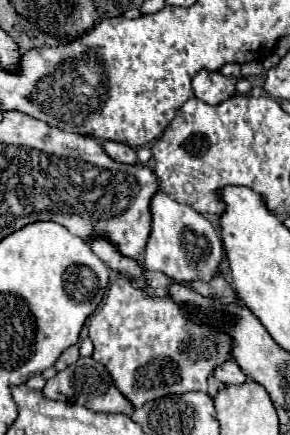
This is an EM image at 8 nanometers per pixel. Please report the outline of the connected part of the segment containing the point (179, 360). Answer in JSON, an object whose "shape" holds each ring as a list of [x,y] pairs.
{"shape":[[[141,258],[137,264],[143,268],[145,284],[137,288],[127,276],[117,272],[117,278],[107,288],[103,304],[89,316],[89,338],[95,346],[93,358],[109,370],[115,386],[133,402],[135,408],[167,394],[185,394],[193,390],[207,392],[207,378],[215,368],[233,360],[233,338],[225,326],[235,324],[235,316],[221,310],[217,324],[195,322],[185,306],[171,298],[169,288],[173,284],[187,286],[205,298],[219,300],[221,306],[237,304],[237,290],[233,290],[221,274],[215,274],[209,282],[175,282],[163,272],[147,270]]]}

